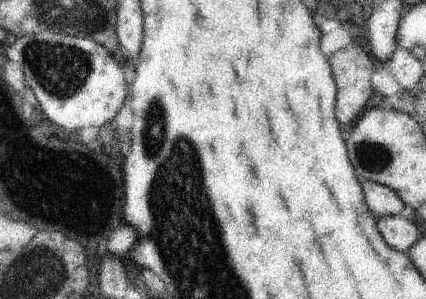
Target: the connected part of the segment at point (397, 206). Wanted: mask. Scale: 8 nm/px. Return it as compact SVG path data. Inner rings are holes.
M362 182L366 204L376 218L380 216L395 216L404 210L405 204L394 190L381 186L376 182Z

